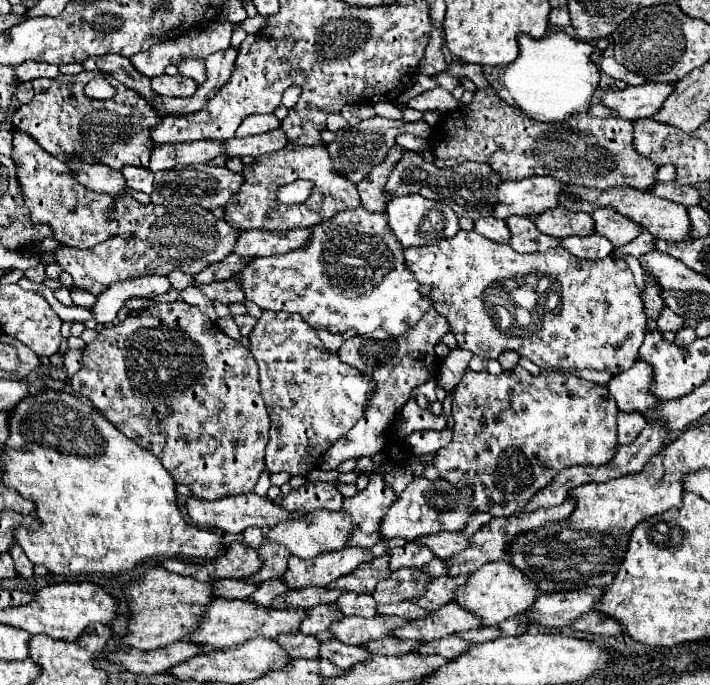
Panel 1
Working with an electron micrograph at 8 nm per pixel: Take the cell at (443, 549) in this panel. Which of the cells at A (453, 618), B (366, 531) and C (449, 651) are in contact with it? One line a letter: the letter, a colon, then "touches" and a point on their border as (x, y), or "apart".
A: apart
B: apart
C: apart

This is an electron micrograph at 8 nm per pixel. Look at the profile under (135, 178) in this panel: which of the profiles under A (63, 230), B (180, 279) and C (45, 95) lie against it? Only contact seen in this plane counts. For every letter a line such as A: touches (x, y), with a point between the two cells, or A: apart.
A: apart
B: apart
C: touches (134, 166)

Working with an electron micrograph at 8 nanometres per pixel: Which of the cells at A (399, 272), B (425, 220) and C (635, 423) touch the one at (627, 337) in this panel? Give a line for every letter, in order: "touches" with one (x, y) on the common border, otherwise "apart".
A: touches (409, 268)
B: touches (434, 243)
C: apart

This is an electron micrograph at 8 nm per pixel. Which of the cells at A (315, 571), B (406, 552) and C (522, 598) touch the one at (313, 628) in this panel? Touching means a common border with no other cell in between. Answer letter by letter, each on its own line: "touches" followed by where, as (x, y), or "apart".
A: apart
B: apart
C: apart

